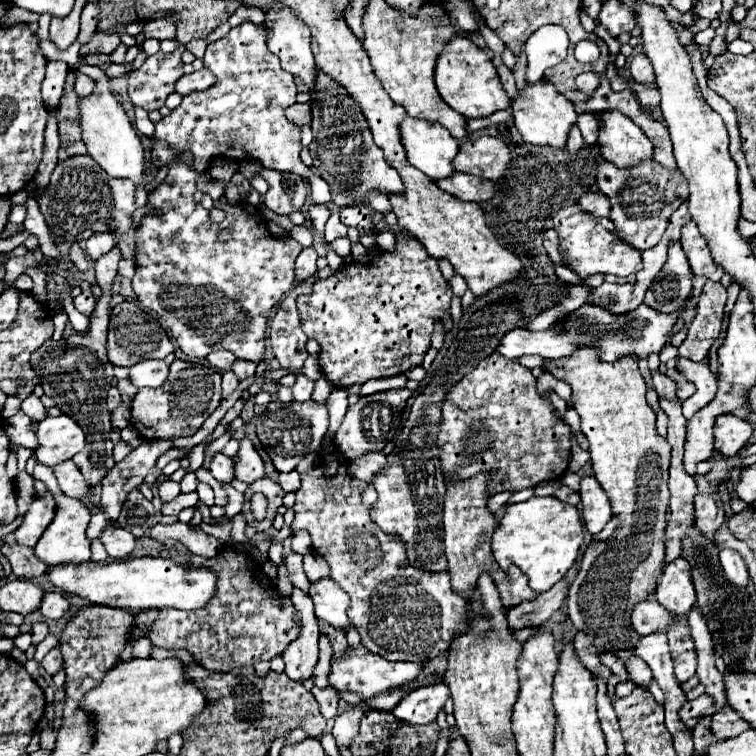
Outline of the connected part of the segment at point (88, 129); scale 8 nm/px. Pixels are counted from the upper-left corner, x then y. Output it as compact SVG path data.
M101 76L97 80L97 86L91 96L83 98L79 102L81 108L81 128L83 128L83 142L87 146L89 156L109 174L115 178L129 178L137 186L135 194L135 204L143 206L147 204L149 192L145 188L147 184L147 158L145 158L145 148L135 132L135 128L129 122L129 116L125 114L123 106L113 98L109 90L109 78Z

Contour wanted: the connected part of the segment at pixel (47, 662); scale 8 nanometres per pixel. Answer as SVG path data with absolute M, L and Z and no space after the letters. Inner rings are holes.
M55 646L55 648L51 648L51 650L47 652L47 656L43 658L41 666L43 666L43 670L45 670L49 676L53 676L57 670L61 670L63 658L61 658L61 652L59 652L59 646Z

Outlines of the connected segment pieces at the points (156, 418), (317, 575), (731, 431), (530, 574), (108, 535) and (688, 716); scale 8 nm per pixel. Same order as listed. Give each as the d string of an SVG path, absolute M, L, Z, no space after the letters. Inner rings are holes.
M173 360L169 378L159 388L141 388L131 404L131 424L147 440L195 434L221 402L221 374L195 362Z
M313 552L305 554L303 556L303 564L305 564L305 574L309 578L309 582L317 582L321 578L327 578L329 576L329 568L327 568L327 562L319 556L315 556Z
M723 414L715 420L715 450L731 458L749 442L753 428L747 420L741 420L733 414Z
M533 496L527 502L511 504L499 520L497 534L493 536L493 556L507 570L513 562L529 578L535 592L549 590L573 566L585 538L585 524L577 506L565 504L555 496Z
M109 522L109 524L103 528L99 540L103 542L107 554L109 554L111 558L115 558L115 560L129 556L131 550L135 548L135 538L133 538L133 534L127 532L125 528L113 524L113 522Z
M701 694L699 698L695 700L689 700L681 710L679 710L679 716L681 720L685 722L687 728L693 728L703 716L705 712L711 708L711 704L715 704L715 700L709 696L709 694Z

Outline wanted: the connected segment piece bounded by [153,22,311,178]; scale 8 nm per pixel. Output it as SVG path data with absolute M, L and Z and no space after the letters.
M243 22L229 30L229 34L207 46L203 56L205 68L213 72L217 82L207 90L197 90L183 96L183 102L171 110L169 116L163 116L155 122L155 140L163 140L171 150L191 150L195 156L195 170L205 172L211 156L227 156L233 160L255 158L267 168L275 168L279 172L295 172L301 178L309 178L311 170L299 158L301 154L301 130L285 118L285 108L295 104L297 86L289 72L285 72L279 64L279 58L267 48L267 30L265 26L257 26L253 22Z

